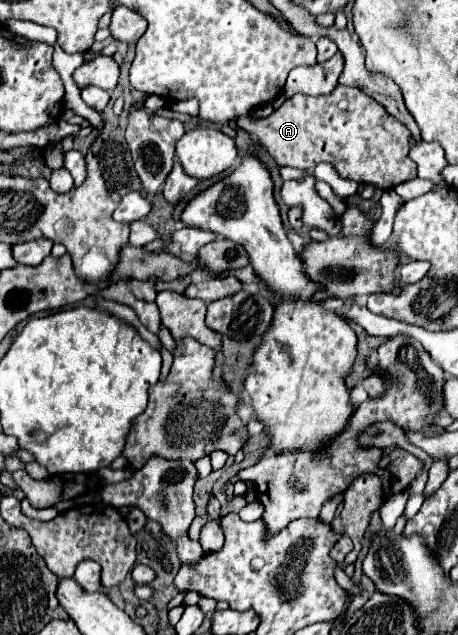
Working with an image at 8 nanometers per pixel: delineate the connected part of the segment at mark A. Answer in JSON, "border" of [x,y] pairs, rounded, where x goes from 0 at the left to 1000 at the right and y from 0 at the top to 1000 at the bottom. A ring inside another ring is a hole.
{"border":[[[736,132],[723,148],[705,148],[705,151],[644,148],[635,157],[618,161],[618,167],[600,173],[587,186],[552,189],[548,183],[526,183],[517,195],[544,211],[561,214],[570,230],[583,233],[583,239],[600,249],[609,261],[683,268],[697,255],[718,255],[727,258],[727,265],[740,271],[745,280],[814,290],[832,299],[854,299],[867,290],[880,290],[910,277],[910,261],[893,249],[893,236],[902,230],[893,205],[871,189],[849,183],[841,170],[832,170],[832,164],[823,164],[814,154],[797,151],[779,139]]]}

